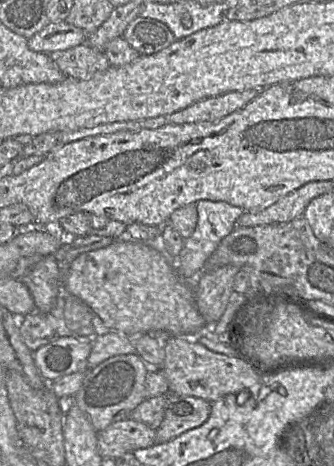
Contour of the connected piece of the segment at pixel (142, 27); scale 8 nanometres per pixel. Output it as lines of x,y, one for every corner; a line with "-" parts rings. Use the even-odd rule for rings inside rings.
146,17
133,20
122,37
140,55
152,55
176,41
170,29
160,21

